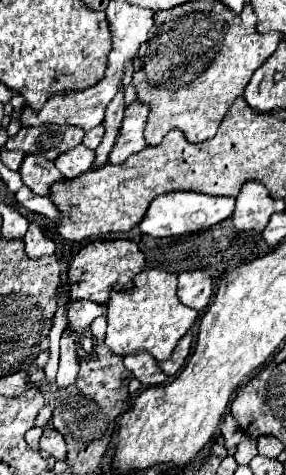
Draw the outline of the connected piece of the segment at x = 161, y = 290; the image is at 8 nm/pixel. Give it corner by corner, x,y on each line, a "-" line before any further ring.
145,269
135,277
135,287
129,291
115,291
107,303
107,333
105,343
117,355
137,351
151,353
159,363
171,357
177,341
193,327
199,313
185,307
177,299
177,275
161,269

